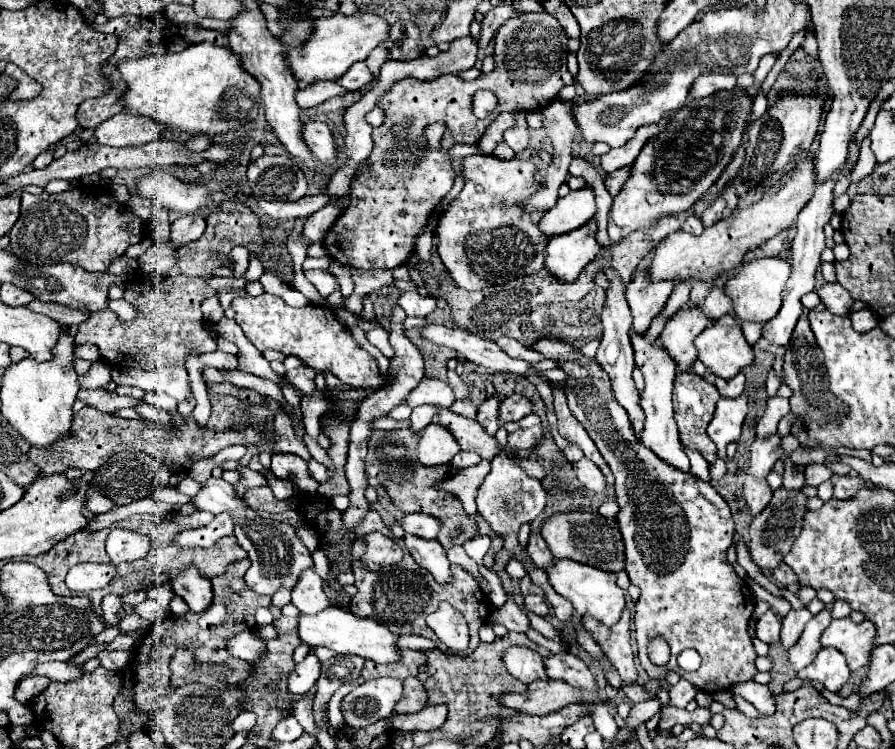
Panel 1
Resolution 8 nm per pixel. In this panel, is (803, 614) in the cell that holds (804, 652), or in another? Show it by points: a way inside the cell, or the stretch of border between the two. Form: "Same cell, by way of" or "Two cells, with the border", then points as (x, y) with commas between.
Two cells, with the border (788, 652), (797, 644), (807, 624), (814, 616)

